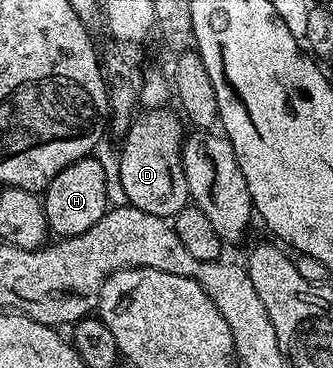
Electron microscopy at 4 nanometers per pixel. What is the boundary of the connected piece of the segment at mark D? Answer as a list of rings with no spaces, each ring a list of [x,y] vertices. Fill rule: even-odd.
[[[168,107],[142,111],[123,134],[119,144],[119,187],[128,203],[147,214],[172,218],[190,203],[187,178],[183,174],[181,146],[183,120]]]

